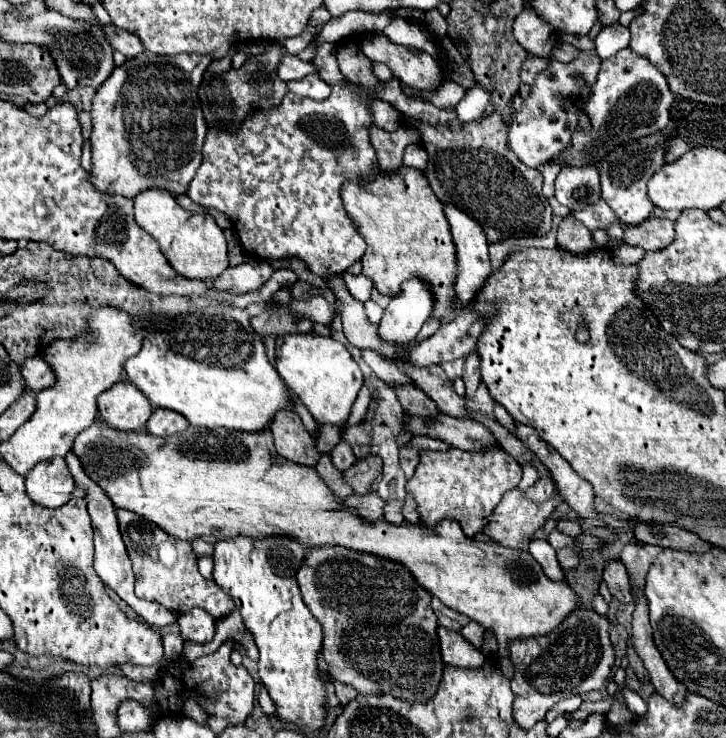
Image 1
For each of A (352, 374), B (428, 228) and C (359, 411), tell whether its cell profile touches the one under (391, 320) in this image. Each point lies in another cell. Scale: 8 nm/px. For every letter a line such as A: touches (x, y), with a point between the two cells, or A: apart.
A: apart
B: touches (428, 288)
C: apart

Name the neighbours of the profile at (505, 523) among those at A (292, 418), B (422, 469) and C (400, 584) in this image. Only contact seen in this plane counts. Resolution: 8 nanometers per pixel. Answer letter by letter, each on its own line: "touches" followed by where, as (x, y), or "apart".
A: apart
B: touches (496, 506)
C: apart

